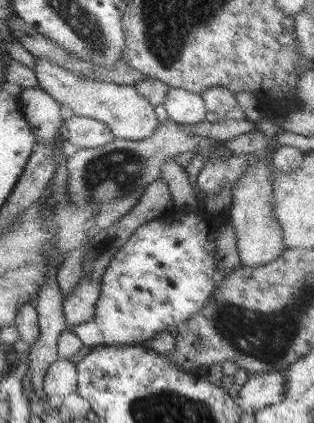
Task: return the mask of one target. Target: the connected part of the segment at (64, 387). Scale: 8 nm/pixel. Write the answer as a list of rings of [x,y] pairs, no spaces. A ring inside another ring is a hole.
[[[59,358],[48,368],[43,388],[48,395],[72,395],[77,393],[77,379],[75,363]]]

